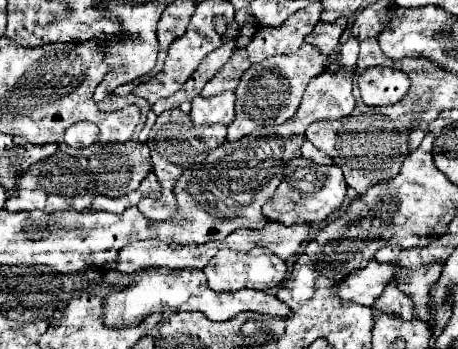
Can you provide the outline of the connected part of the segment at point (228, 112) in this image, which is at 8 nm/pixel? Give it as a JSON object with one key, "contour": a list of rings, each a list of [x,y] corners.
{"contour":[[[227,91],[221,93],[219,97],[211,97],[211,99],[203,99],[203,97],[195,97],[193,101],[193,109],[191,109],[191,119],[195,125],[229,125],[235,117],[235,93]]]}

